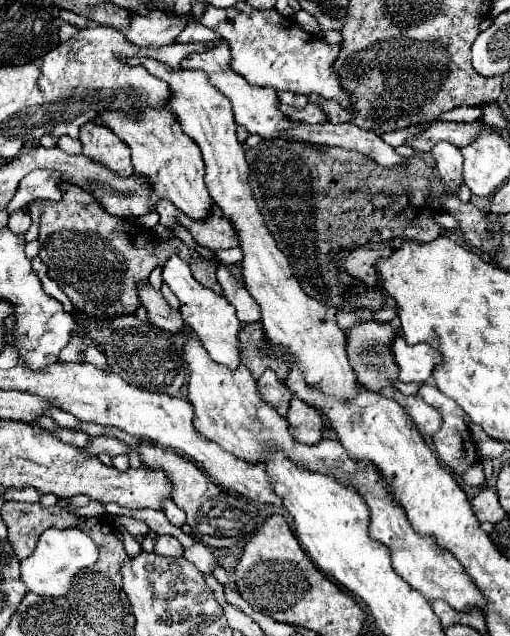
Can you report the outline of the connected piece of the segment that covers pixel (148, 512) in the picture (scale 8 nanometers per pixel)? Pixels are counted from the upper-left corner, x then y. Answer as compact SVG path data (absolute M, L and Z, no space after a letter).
M115 503L103 504L106 512L112 515L125 515L145 522L151 531L156 534L175 536L184 548L196 542L193 536L186 535L180 527L172 525L162 510L154 509L129 509L120 507Z

